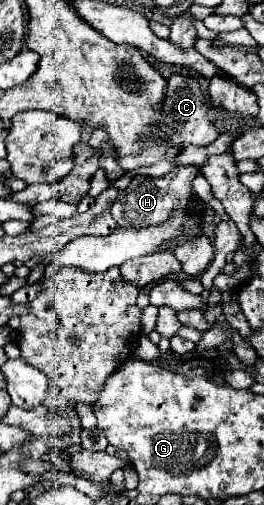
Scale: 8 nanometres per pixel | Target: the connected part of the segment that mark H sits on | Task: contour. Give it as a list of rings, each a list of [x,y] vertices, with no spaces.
[[[178,165],[174,167],[170,173],[162,175],[162,177],[148,177],[148,175],[134,175],[132,181],[128,183],[128,187],[124,191],[120,191],[120,195],[116,197],[116,203],[112,205],[112,217],[116,219],[116,223],[120,227],[134,227],[134,229],[142,229],[148,225],[156,225],[162,223],[164,219],[170,217],[172,207],[176,201],[188,199],[192,195],[192,187],[190,181],[194,179],[194,175],[198,173],[198,167],[194,165]]]

